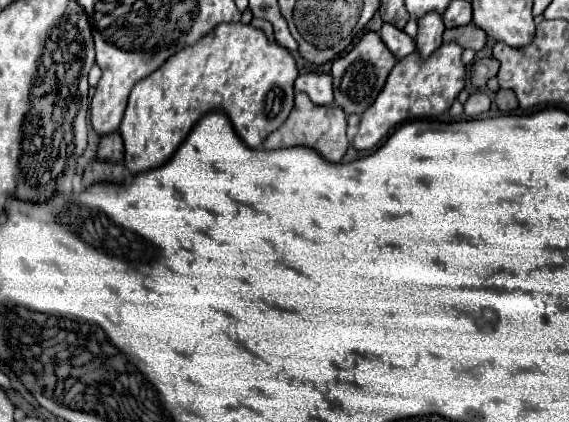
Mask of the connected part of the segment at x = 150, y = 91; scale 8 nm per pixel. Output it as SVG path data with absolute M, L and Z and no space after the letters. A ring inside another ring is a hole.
M243 23L217 25L213 33L175 53L131 91L119 127L125 143L125 167L137 175L165 165L193 125L211 111L223 111L243 143L257 149L289 117L295 79L295 59L281 45L269 43L263 31Z

